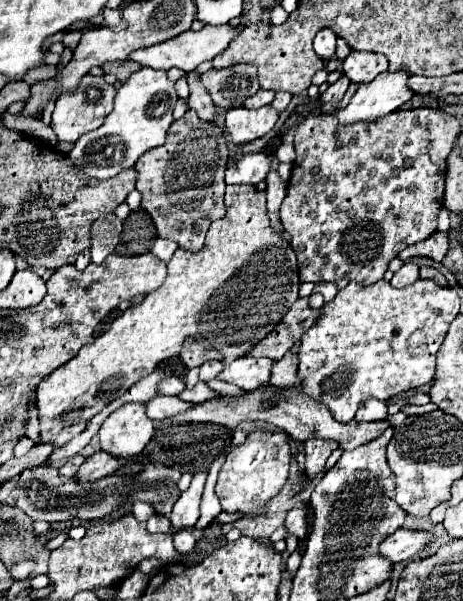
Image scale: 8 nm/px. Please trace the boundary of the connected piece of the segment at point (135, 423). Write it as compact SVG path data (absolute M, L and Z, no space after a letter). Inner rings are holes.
M127 403L105 419L99 437L103 451L113 457L129 459L141 455L153 437L153 421L145 415L143 403Z

